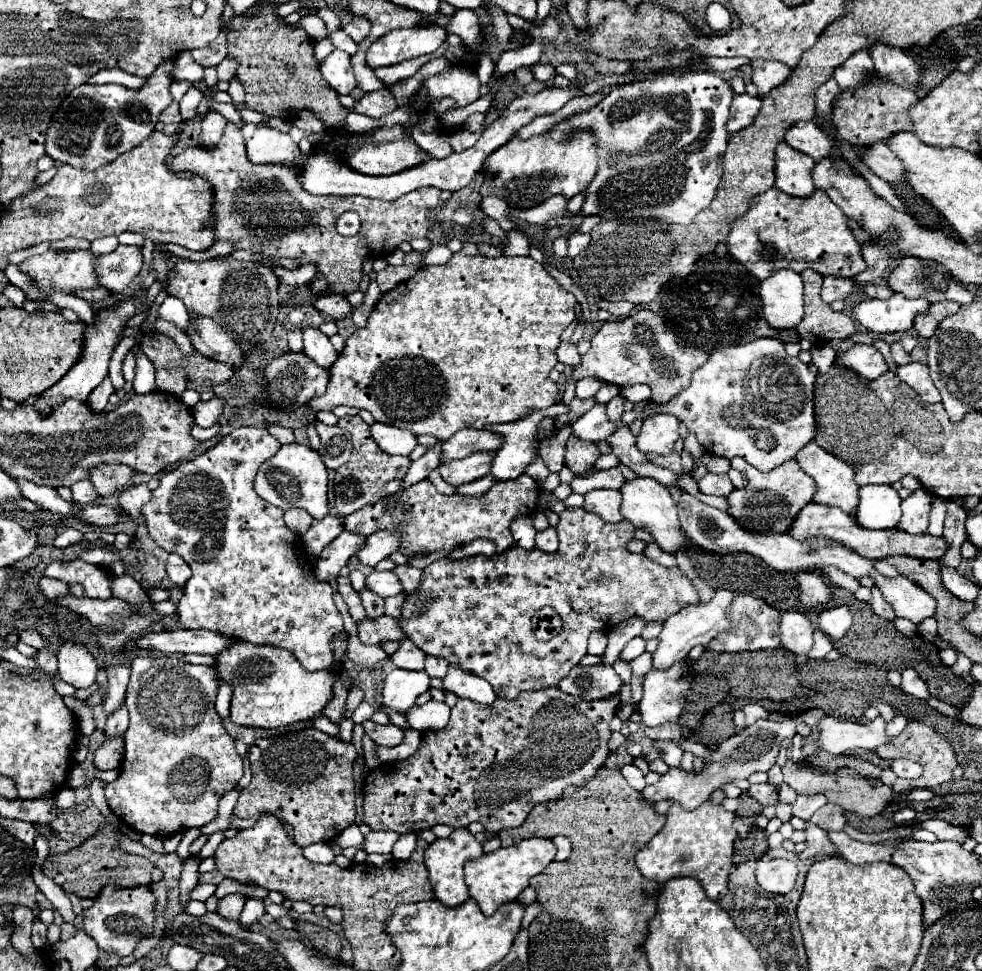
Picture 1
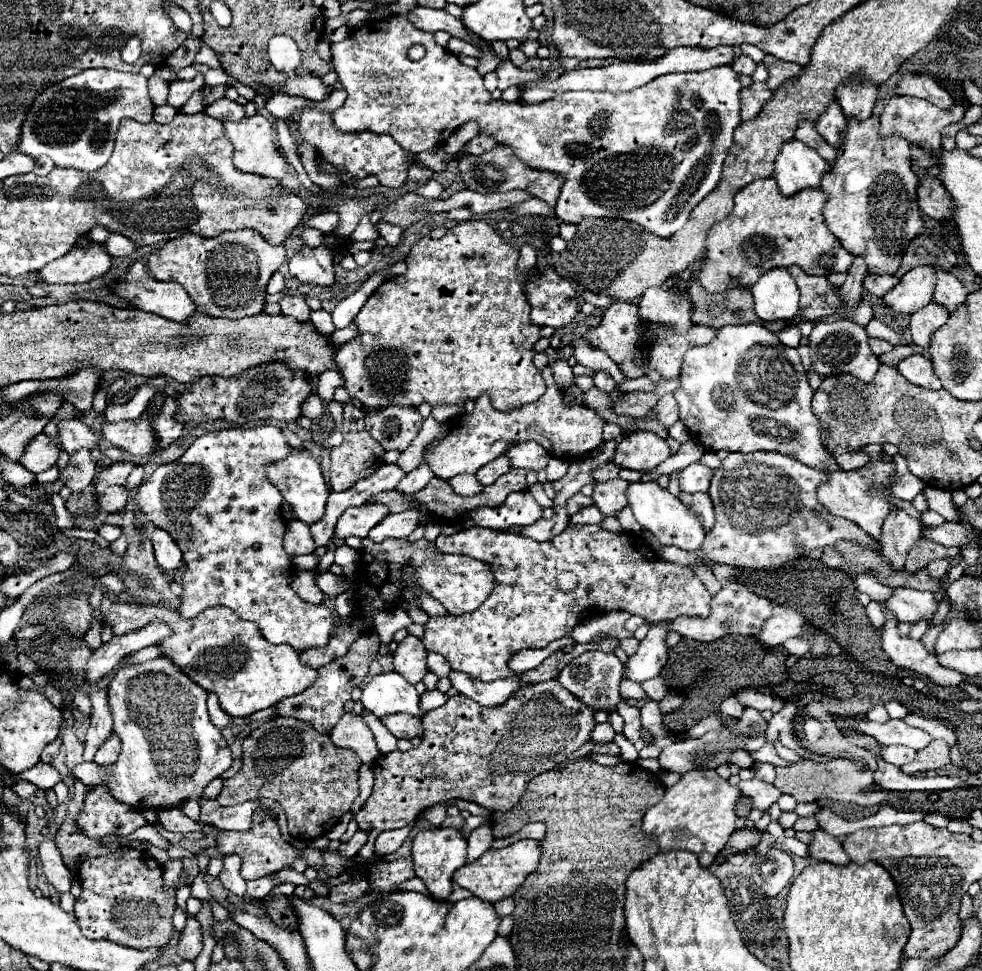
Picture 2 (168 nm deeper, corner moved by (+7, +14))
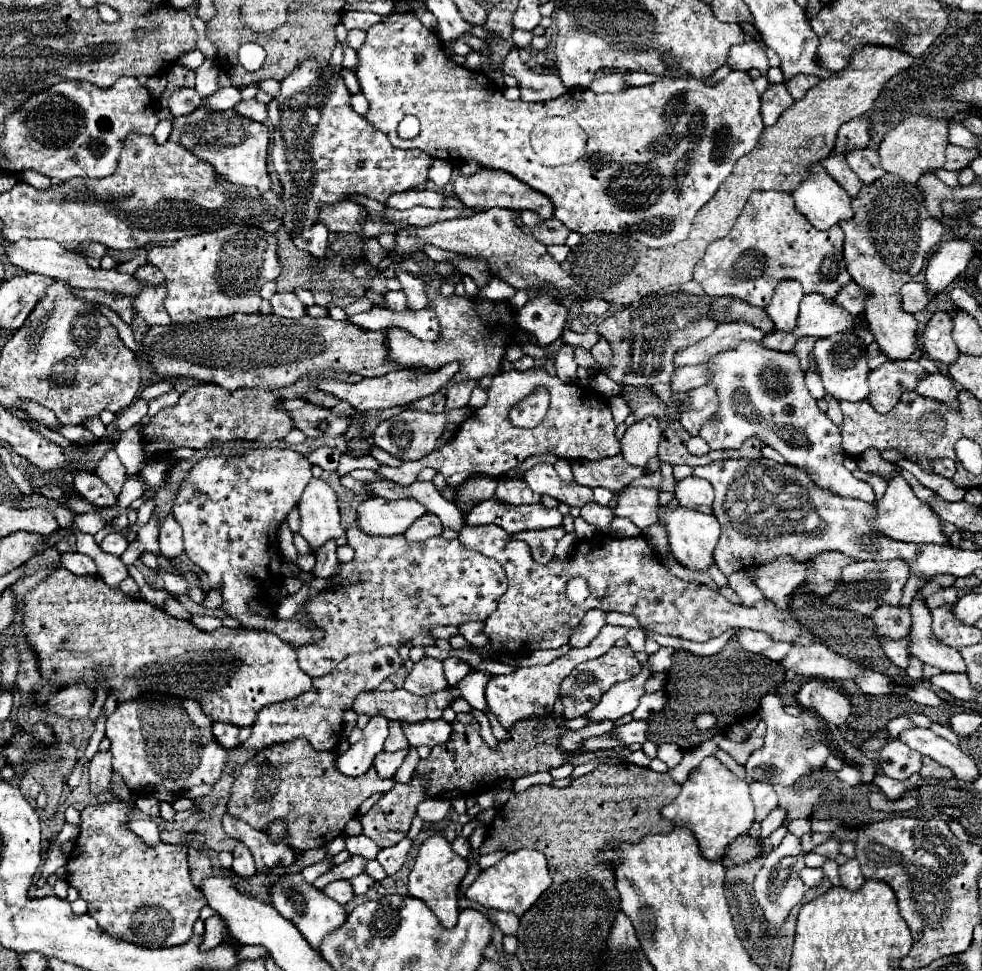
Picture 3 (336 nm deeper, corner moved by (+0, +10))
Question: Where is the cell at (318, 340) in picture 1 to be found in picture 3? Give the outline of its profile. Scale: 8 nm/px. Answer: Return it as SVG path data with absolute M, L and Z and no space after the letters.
M275 293L269 303L273 315L289 319L299 319L305 315L305 305L295 297L295 293Z

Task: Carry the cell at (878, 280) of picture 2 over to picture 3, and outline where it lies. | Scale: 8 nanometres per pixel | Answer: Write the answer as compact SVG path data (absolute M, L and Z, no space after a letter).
M909 281L907 285L903 285L901 297L903 297L903 309L909 313L923 311L933 299L933 295L927 293L925 283L919 283L919 281Z

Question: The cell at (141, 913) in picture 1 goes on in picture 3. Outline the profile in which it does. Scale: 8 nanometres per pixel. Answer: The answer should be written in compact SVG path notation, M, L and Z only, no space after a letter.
M115 773L113 775L113 797L121 801L113 803L99 803L89 805L81 811L81 833L75 841L71 857L67 861L67 877L65 881L69 887L75 887L79 897L87 901L89 915L95 917L99 927L115 939L131 941L143 947L173 947L189 941L193 935L193 923L199 919L199 911L207 905L203 893L193 885L187 869L187 845L169 845L157 843L149 847L139 835L129 831L127 815L131 811L129 791L123 779Z

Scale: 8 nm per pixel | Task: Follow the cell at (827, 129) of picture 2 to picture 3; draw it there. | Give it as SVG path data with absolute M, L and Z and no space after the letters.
M859 149L859 151L847 153L847 163L867 185L875 183L875 179L885 175L885 171L881 169L881 163L879 163L879 155L873 149Z

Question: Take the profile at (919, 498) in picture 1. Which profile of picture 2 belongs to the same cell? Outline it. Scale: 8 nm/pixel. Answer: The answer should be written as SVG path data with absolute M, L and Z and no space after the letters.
M892 509L884 519L882 529L882 555L894 565L894 569L904 567L904 559L908 549L918 541L920 535L920 521L910 517L906 511Z

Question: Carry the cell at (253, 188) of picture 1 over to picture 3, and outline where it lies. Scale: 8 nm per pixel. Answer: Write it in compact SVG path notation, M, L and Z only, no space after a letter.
M433 159L433 165L429 169L429 179L437 185L443 187L445 183L451 181L453 175L453 165L449 161L441 161L441 159Z

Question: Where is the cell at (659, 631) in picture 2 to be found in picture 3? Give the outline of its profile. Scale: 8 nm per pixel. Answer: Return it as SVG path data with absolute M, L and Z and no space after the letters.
M643 665L643 671L633 677L631 681L623 681L623 683L615 683L597 703L595 709L591 709L591 713L587 715L589 723L599 723L599 721L615 721L627 713L633 713L633 709L639 705L645 681L653 675L653 671Z

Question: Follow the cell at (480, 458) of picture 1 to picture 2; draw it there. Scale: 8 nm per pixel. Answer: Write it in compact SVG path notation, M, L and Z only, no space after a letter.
M550 365L542 369L542 377L546 381L544 397L540 397L532 405L522 405L512 413L500 413L498 409L494 409L488 395L478 397L474 411L470 415L464 415L464 423L454 425L452 431L446 435L446 439L430 455L430 465L434 475L442 479L450 479L460 473L476 473L482 465L502 455L510 445L528 439L544 445L544 449L550 455L556 455L558 459L566 459L566 461L598 449L604 443L602 425L606 421L586 405L574 405L574 407L564 405L562 403L564 393L556 385Z

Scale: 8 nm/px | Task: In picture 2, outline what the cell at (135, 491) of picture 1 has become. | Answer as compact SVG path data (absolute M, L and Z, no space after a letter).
M124 461L124 463L114 463L114 465L106 467L104 471L100 471L96 475L96 481L94 481L94 493L96 493L96 497L100 497L104 493L104 489L110 487L110 485L126 483L126 479L128 479L132 469L134 469L134 463Z

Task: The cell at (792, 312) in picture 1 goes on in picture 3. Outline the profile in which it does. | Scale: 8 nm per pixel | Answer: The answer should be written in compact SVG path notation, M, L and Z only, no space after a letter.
M781 281L773 293L769 307L765 309L777 331L793 331L799 317L799 303L803 289L799 281Z

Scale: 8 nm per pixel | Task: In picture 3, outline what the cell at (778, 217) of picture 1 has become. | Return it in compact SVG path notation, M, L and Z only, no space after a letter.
M753 191L731 233L705 249L693 279L713 299L737 297L765 309L773 297L775 285L783 279L799 281L805 295L821 293L825 299L833 299L835 293L851 281L851 275L843 261L841 227L819 231L795 209L791 195L779 191Z

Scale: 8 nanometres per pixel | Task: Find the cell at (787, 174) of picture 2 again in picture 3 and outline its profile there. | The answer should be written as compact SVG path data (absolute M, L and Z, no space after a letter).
M819 163L809 169L807 181L797 187L793 199L795 207L821 231L853 217L851 197L837 181L827 177Z

